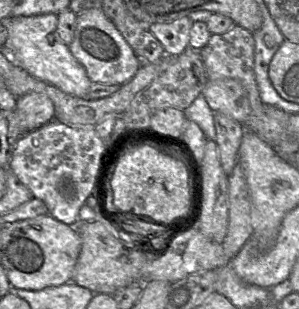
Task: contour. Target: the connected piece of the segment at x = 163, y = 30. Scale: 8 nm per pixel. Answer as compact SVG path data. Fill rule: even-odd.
M189 16L178 18L171 22L156 22L148 26L148 29L162 44L165 54L176 57L189 47L192 20Z

